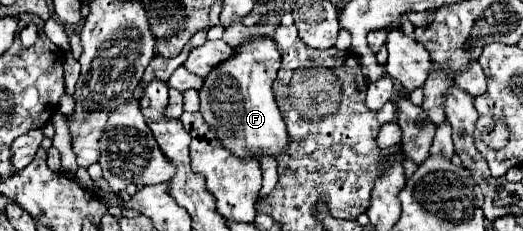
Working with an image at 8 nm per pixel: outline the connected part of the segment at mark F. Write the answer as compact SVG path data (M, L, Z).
M271 38L243 42L235 56L213 68L199 90L205 122L217 132L217 138L237 156L269 154L277 158L289 144L289 134L273 96L273 82L281 64L281 54Z

